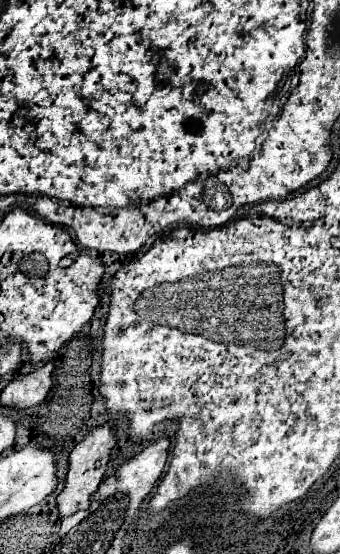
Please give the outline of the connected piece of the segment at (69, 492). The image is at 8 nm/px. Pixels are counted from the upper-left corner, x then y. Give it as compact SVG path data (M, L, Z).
M108 425L104 427L96 427L94 431L90 431L90 435L86 439L82 439L70 453L68 457L68 473L66 473L66 483L64 483L64 489L62 493L56 497L56 503L58 503L58 513L60 517L70 517L72 513L80 511L80 509L86 509L90 505L90 495L96 493L102 477L104 477L104 471L106 471L106 463L110 459L110 451L114 447L116 439L114 439L114 433Z

